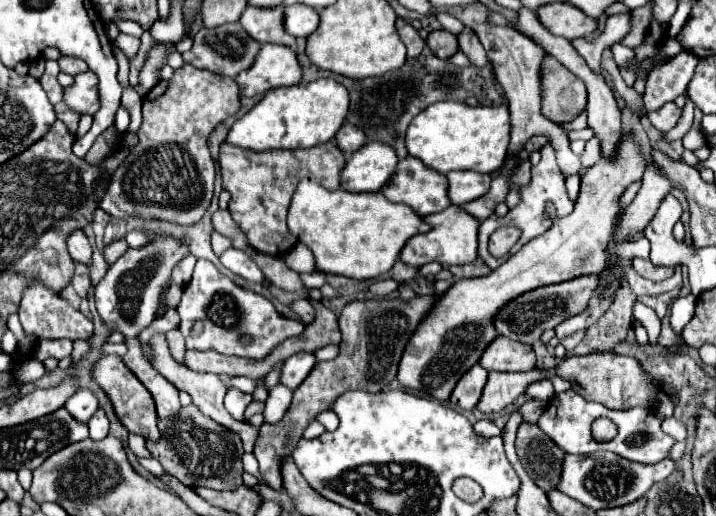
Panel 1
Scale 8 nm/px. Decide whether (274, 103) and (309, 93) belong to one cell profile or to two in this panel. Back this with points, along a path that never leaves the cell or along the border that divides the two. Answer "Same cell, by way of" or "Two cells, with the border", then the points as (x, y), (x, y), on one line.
Same cell, by way of (292, 102)

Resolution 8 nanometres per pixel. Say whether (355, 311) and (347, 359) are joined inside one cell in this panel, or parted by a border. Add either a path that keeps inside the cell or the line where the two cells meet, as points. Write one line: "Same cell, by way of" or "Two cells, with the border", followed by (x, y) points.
Same cell, by way of (352, 335)

